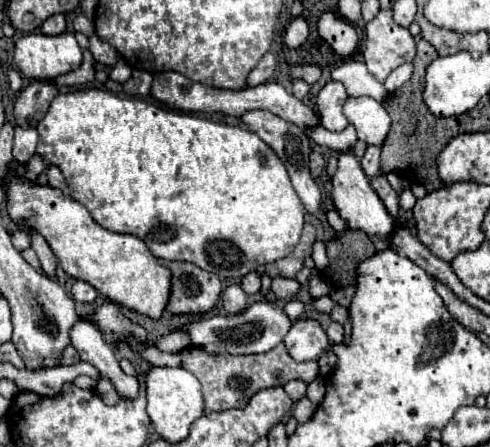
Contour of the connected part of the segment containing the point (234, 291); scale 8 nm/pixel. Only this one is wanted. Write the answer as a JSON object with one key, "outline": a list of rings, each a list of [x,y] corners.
{"outline":[[[231,284],[223,290],[221,294],[221,300],[223,300],[223,308],[229,312],[229,314],[239,314],[241,310],[247,308],[247,294],[241,290],[239,284]]]}

